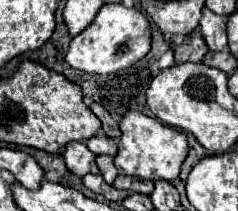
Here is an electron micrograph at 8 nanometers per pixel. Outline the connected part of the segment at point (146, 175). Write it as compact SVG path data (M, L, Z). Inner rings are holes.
M127 112L119 128L121 128L121 138L117 140L119 152L115 156L115 166L121 170L121 174L151 180L151 182L177 180L181 164L187 158L187 136L183 132L165 126L159 120L149 118L141 112Z

